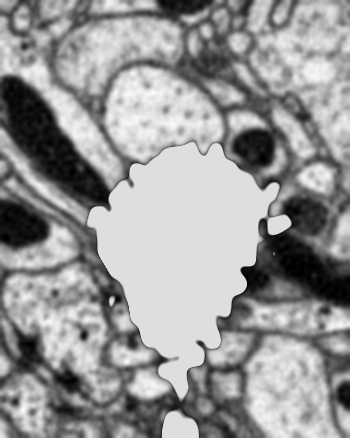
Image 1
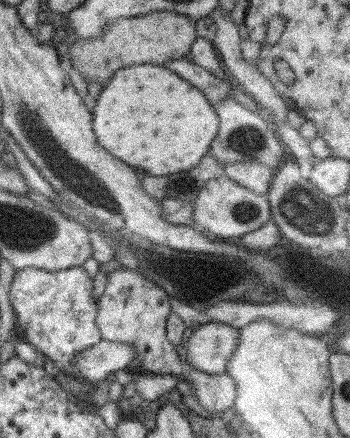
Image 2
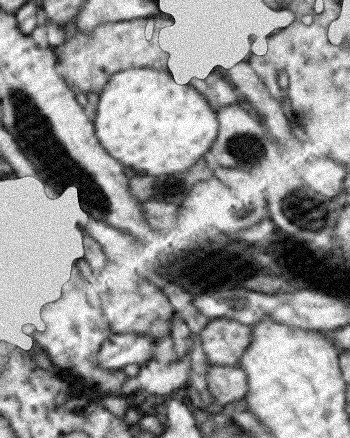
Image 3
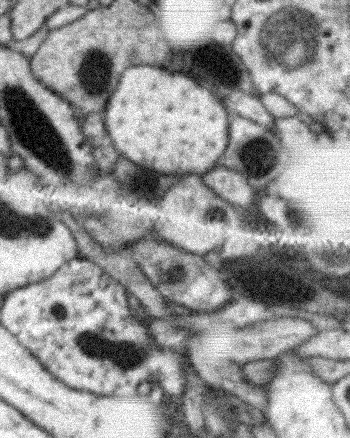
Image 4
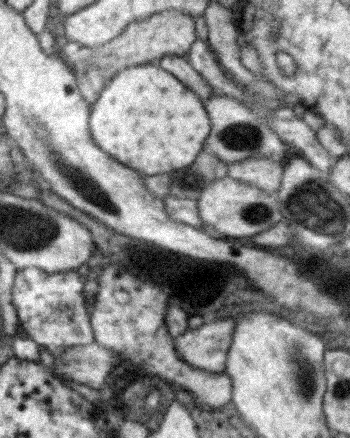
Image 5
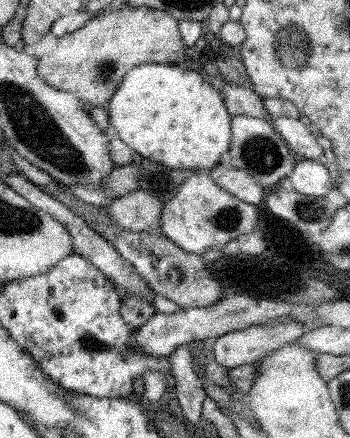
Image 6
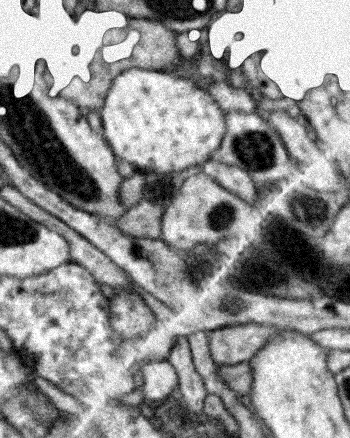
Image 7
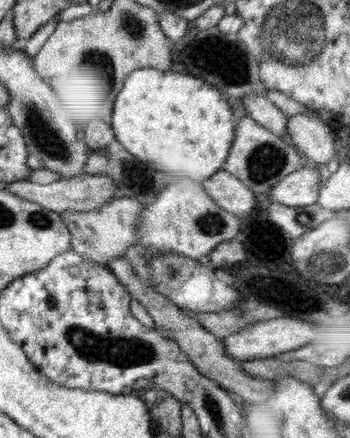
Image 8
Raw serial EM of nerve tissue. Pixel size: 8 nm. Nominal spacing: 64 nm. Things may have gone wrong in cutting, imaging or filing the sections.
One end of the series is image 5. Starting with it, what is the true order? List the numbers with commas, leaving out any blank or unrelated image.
5, 2, 3, 1, 7, 6, 4, 8

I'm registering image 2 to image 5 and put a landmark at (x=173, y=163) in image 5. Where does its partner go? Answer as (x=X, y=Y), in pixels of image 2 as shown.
(x=176, y=164)

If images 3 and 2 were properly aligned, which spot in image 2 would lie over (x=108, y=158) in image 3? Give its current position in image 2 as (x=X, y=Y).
(x=112, y=156)

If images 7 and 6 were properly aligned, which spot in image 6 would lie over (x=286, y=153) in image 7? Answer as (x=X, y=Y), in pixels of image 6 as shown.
(x=289, y=151)

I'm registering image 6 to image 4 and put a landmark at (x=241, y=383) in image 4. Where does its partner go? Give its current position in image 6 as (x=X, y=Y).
(x=236, y=383)

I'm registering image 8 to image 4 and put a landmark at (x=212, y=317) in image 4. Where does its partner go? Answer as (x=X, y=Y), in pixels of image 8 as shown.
(x=208, y=315)

